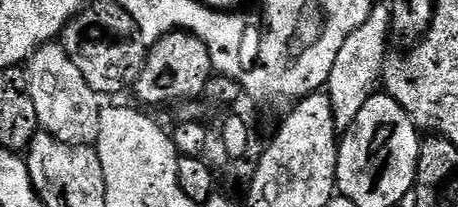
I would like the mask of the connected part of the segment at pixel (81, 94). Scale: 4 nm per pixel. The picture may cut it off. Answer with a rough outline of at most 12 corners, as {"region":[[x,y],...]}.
{"region":[[58,42],[25,63],[42,131],[94,147],[100,95]]}

